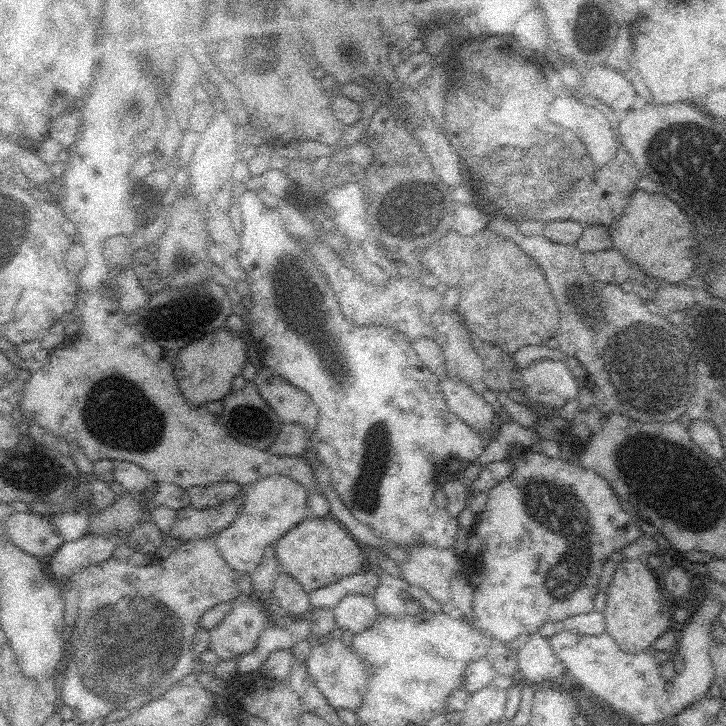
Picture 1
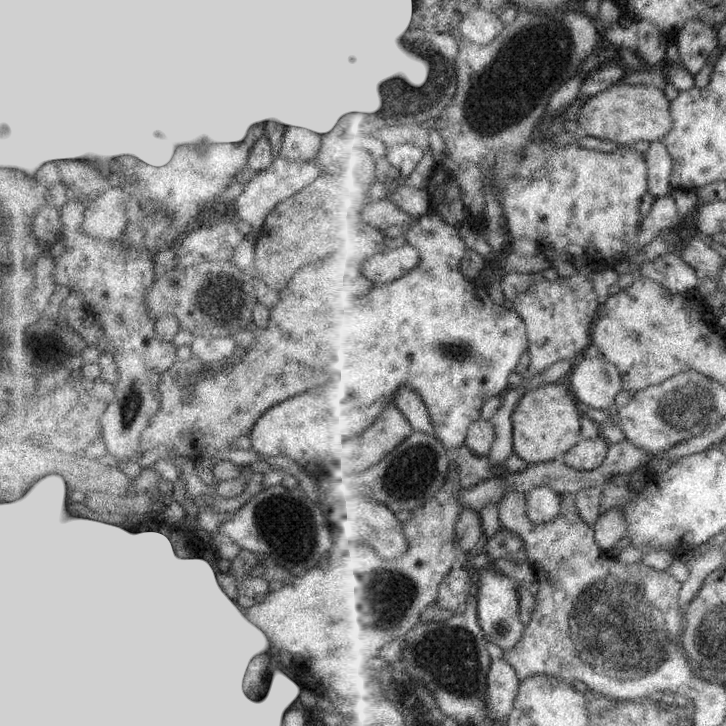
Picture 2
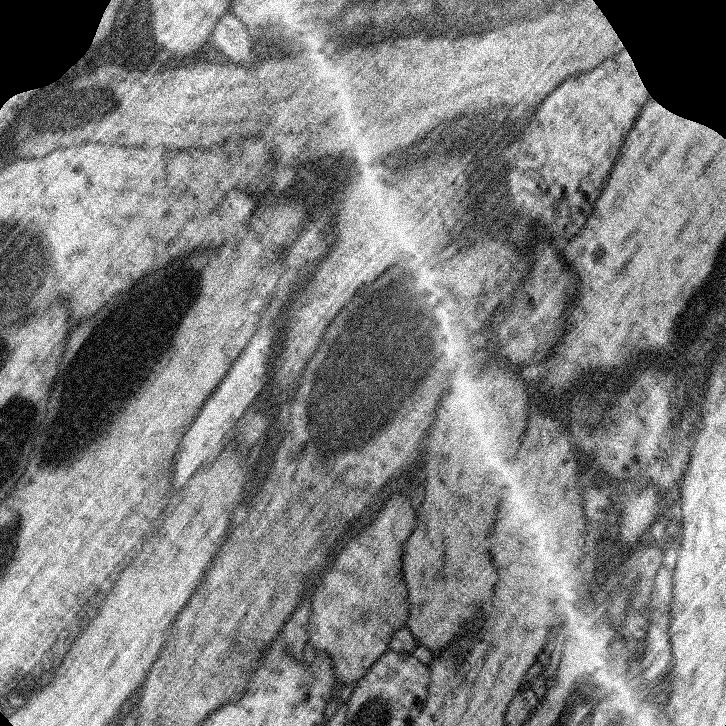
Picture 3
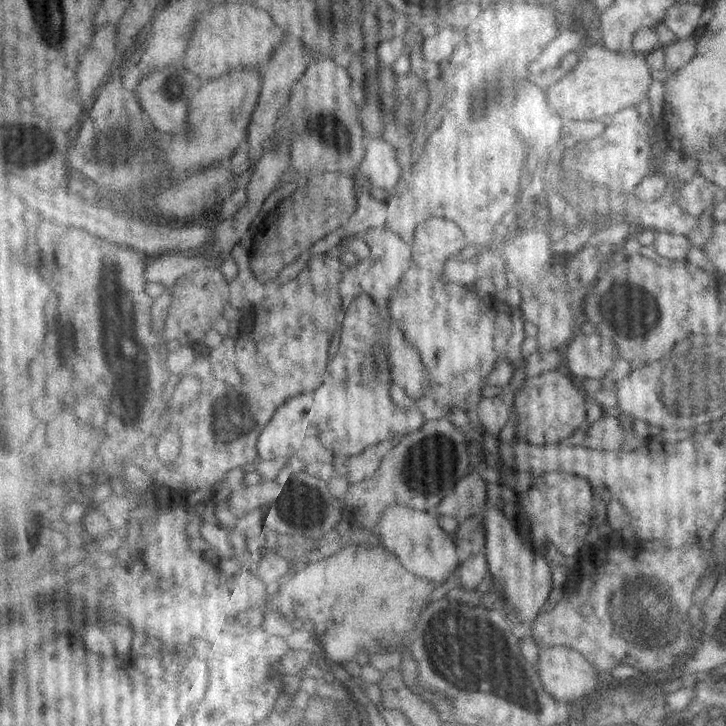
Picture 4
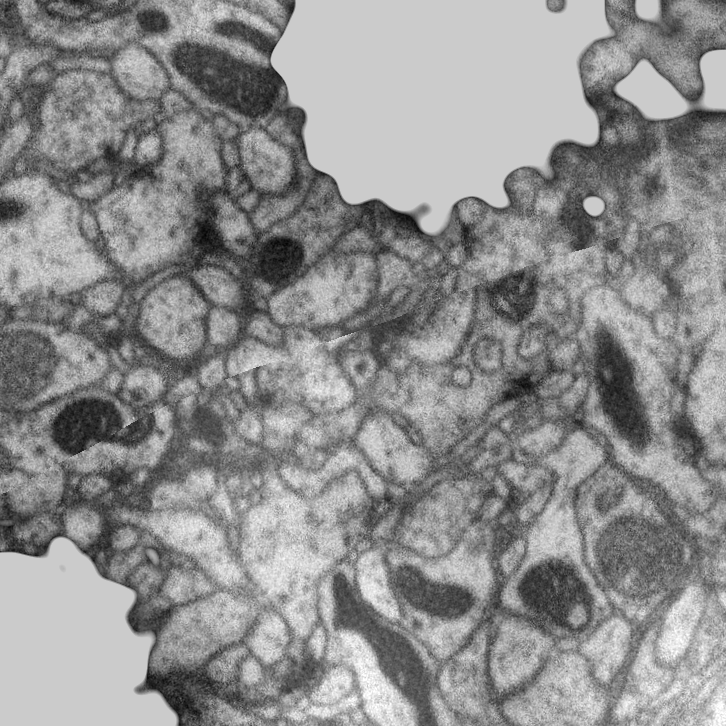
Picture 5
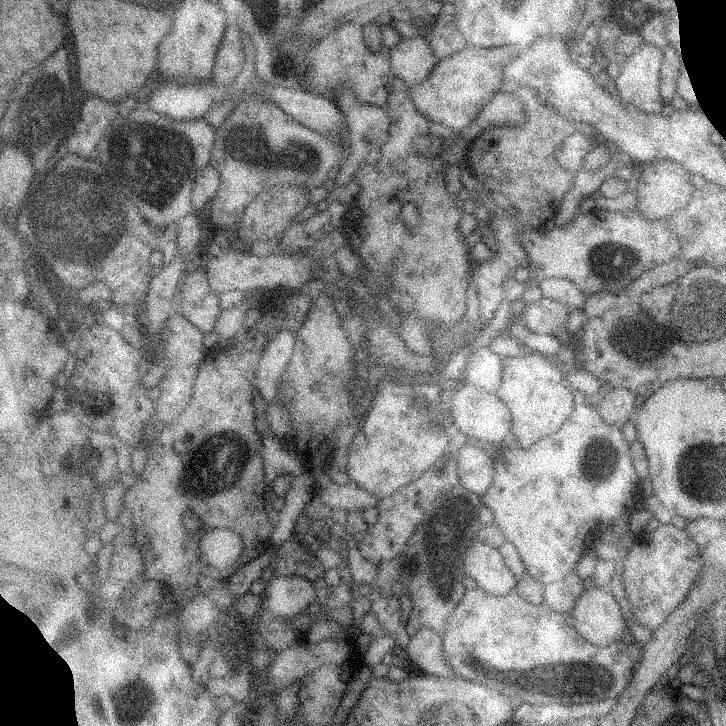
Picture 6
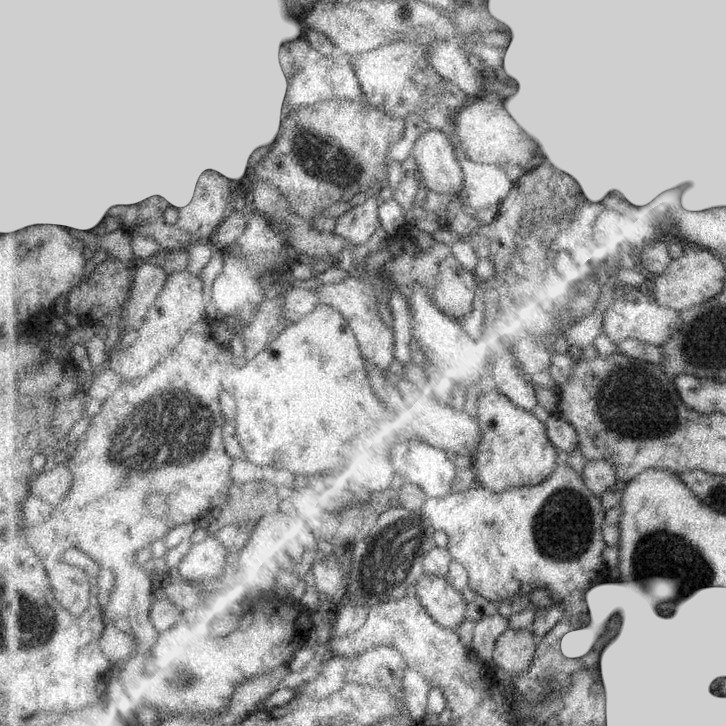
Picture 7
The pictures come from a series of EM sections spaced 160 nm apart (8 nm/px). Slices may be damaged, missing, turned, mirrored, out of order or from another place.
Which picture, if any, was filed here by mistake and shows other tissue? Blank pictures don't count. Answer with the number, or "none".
3

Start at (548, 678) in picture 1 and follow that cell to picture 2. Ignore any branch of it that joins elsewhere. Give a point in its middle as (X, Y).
(664, 215)

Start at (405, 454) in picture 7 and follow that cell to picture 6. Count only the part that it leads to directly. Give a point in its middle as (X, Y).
(477, 469)

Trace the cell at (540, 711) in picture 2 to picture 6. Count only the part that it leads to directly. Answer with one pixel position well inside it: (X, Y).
(598, 615)

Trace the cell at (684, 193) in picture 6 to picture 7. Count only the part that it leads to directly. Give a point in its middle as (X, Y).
(697, 276)

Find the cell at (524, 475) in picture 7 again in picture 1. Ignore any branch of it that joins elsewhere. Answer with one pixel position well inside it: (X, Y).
(318, 554)

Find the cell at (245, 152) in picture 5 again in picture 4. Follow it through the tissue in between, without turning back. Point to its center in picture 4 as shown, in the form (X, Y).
(417, 538)

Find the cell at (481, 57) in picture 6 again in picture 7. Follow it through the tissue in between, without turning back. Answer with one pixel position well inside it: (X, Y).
(490, 131)

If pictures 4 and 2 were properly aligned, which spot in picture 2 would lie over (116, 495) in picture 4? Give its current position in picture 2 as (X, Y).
(115, 474)

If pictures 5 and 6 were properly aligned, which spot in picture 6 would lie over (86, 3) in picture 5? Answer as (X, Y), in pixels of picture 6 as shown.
(677, 686)

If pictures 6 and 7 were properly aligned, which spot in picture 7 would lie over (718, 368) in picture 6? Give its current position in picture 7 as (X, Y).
(708, 465)

